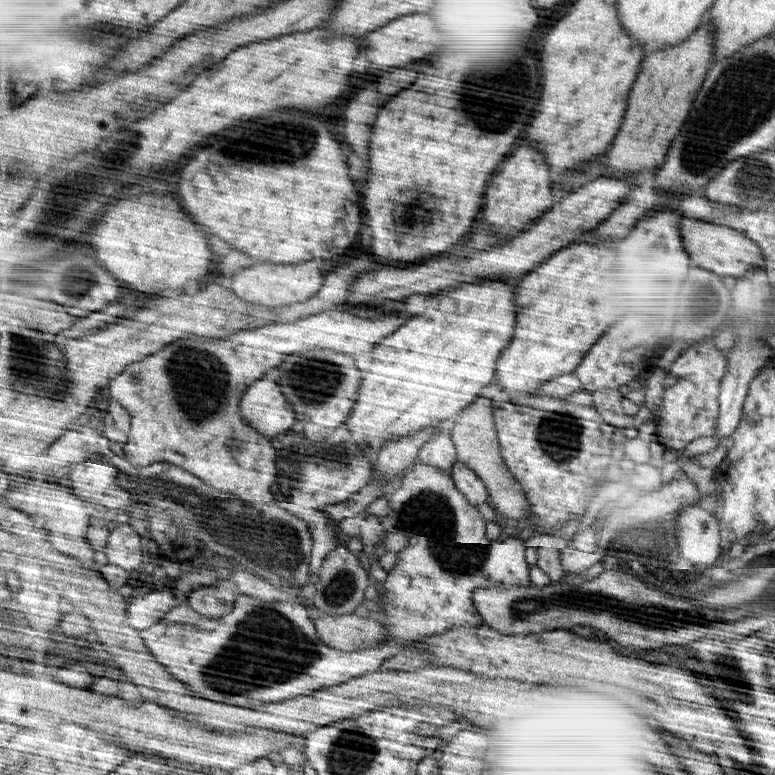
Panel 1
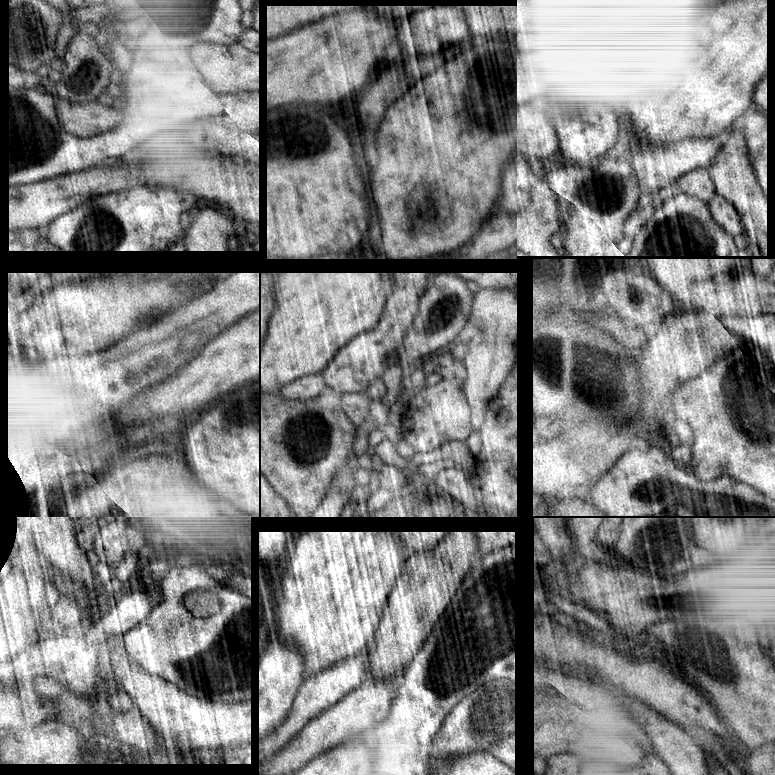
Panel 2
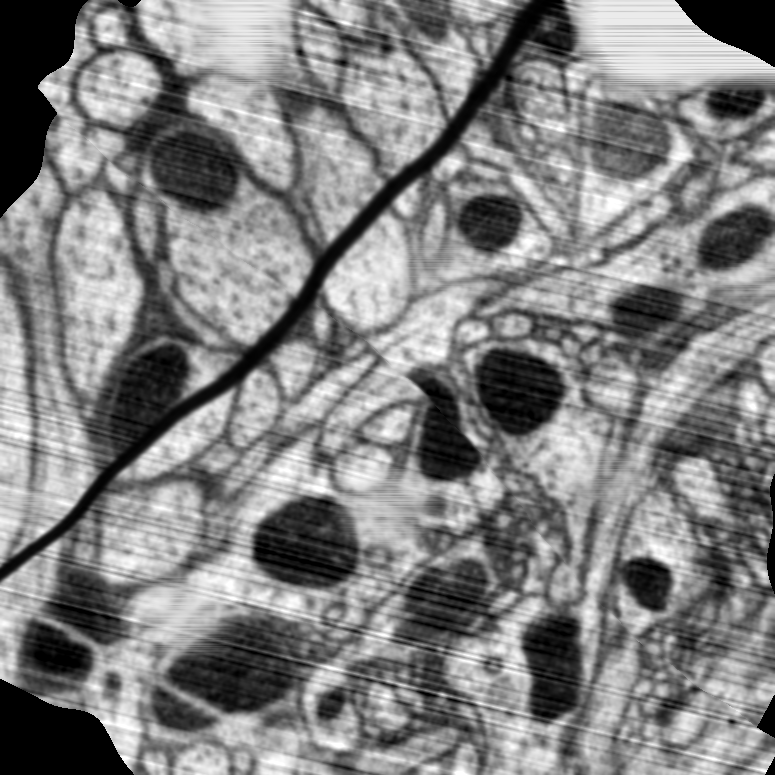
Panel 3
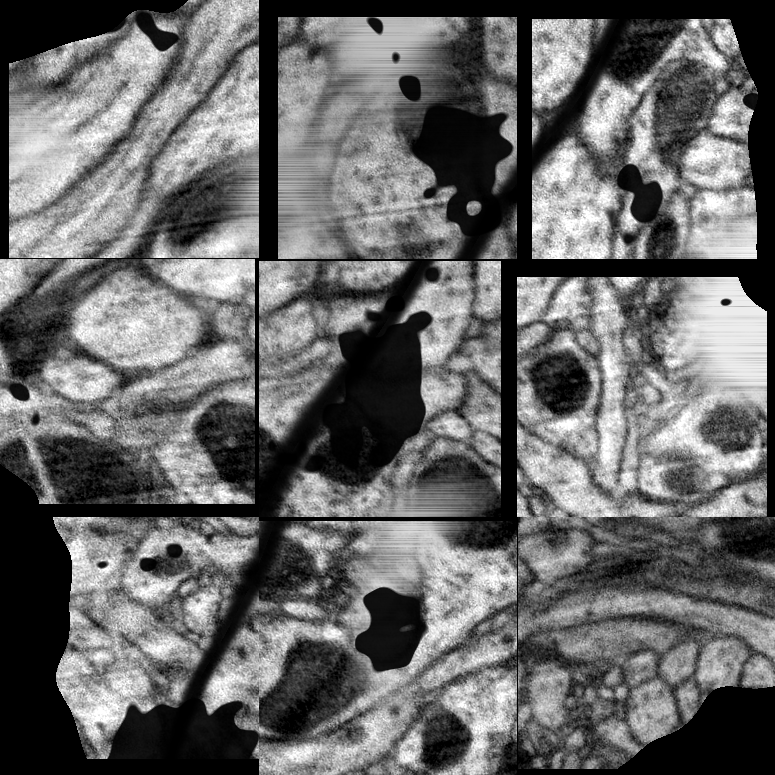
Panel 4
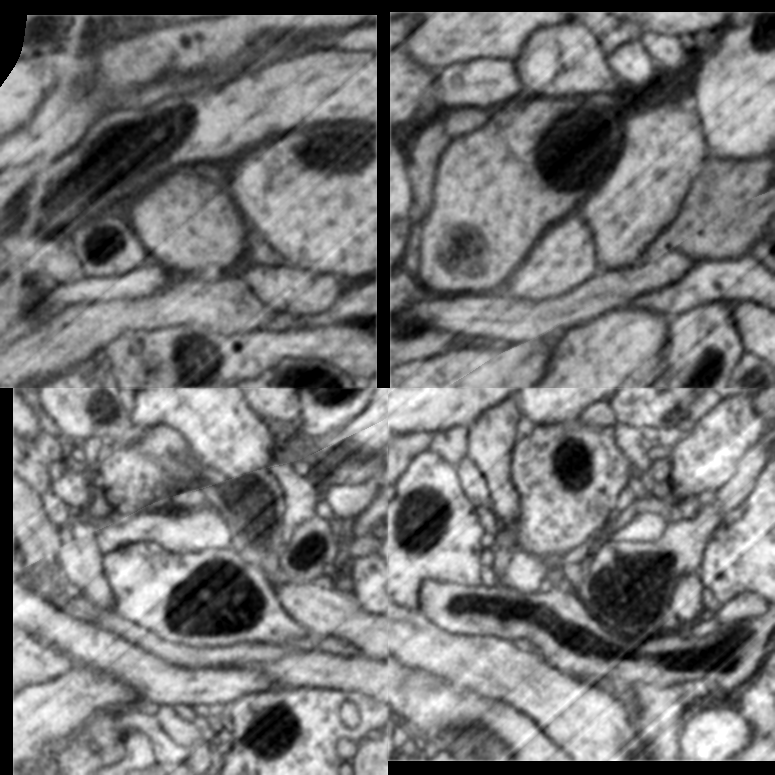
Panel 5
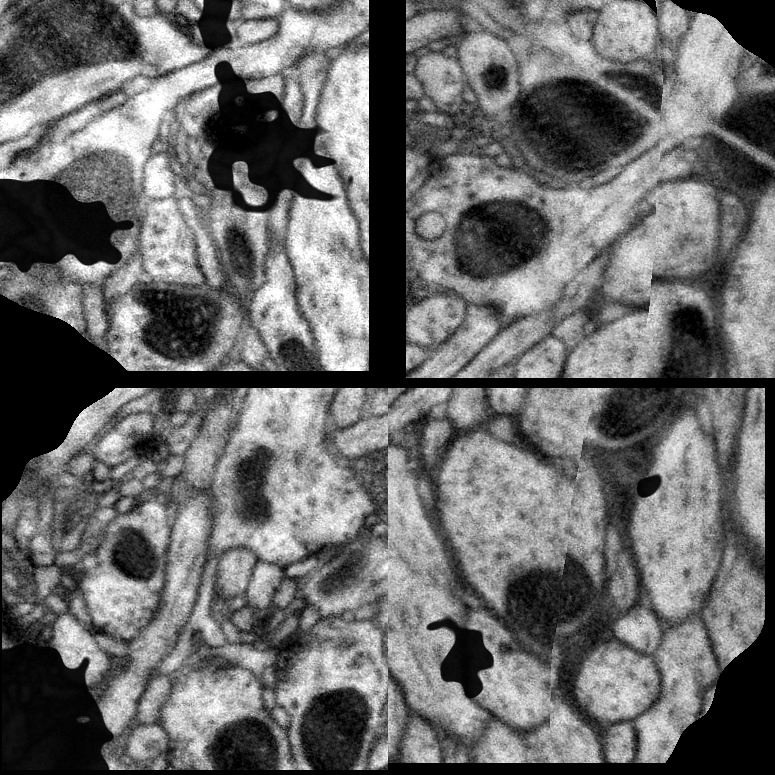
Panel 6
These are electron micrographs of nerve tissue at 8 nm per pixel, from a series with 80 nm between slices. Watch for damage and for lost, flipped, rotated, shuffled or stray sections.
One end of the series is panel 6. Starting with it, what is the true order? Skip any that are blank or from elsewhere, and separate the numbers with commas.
6, 3, 4, 2, 1, 5

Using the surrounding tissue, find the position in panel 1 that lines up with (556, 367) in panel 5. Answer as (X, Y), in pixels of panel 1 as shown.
(510, 325)

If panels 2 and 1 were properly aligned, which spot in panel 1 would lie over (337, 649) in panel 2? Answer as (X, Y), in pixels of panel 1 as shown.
(593, 128)

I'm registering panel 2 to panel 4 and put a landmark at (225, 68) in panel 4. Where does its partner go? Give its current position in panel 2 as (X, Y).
(316, 16)

